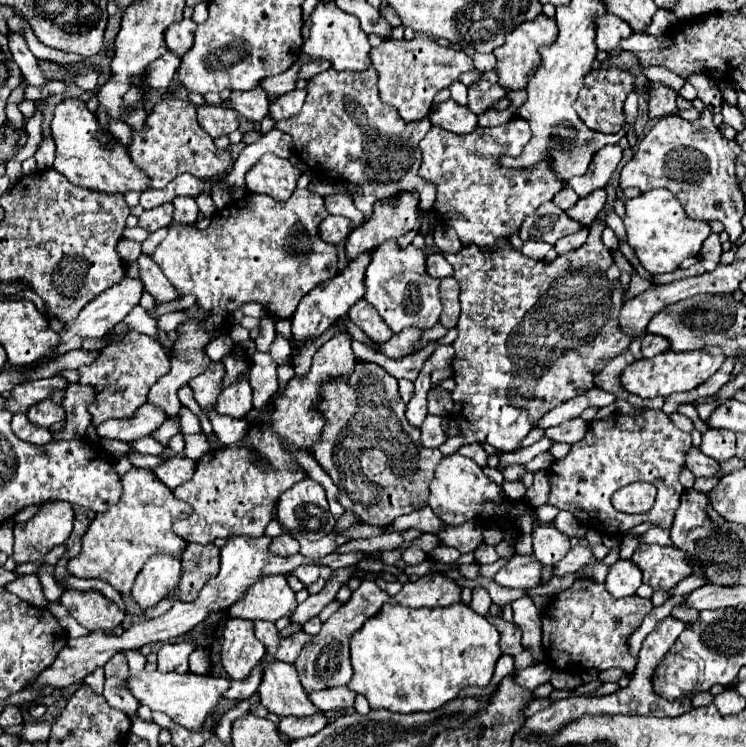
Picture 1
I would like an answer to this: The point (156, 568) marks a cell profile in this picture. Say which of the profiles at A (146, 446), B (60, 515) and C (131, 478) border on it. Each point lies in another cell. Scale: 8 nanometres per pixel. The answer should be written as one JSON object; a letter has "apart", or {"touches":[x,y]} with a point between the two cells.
{"A":"apart","B":"apart","C":{"touches":[146,561]}}

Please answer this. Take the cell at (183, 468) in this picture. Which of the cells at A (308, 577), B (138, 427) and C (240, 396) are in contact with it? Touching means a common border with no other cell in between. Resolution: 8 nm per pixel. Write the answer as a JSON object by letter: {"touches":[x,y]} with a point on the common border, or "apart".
{"A":"apart","B":"apart","C":"apart"}

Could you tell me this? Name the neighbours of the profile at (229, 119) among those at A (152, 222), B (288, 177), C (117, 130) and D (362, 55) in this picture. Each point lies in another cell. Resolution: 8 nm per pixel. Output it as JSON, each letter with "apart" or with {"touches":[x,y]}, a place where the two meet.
{"A":"apart","B":"apart","C":"apart","D":"apart"}

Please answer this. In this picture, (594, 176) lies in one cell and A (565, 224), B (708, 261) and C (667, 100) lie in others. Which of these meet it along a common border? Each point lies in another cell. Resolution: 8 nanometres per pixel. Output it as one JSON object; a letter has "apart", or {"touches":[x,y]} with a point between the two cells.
{"A":"apart","B":"apart","C":"apart"}

